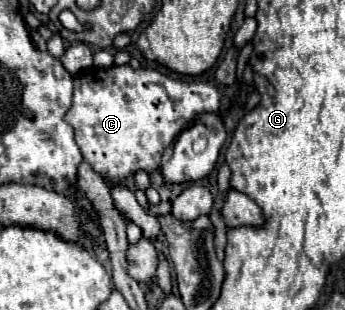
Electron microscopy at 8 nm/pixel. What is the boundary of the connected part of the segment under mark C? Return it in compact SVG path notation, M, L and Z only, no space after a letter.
M130 65L110 67L110 69L92 69L84 75L74 77L74 99L72 107L66 113L66 123L72 125L76 131L78 147L86 163L90 163L104 179L112 183L120 183L128 175L134 175L138 169L152 173L160 167L162 151L174 143L180 131L186 129L200 113L206 111L220 111L222 91L214 83L202 81L180 81L170 79L154 69L132 69Z

